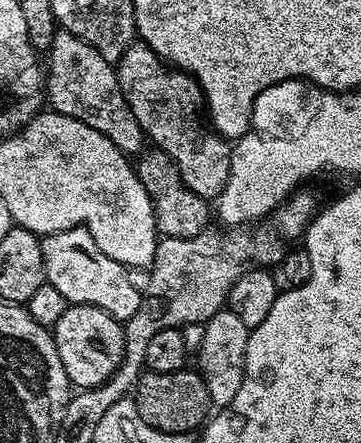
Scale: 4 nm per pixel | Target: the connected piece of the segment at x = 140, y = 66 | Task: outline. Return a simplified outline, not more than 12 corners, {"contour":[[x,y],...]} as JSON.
{"contour":[[143,42],[115,70],[145,137],[215,201],[230,144],[189,73]]}

